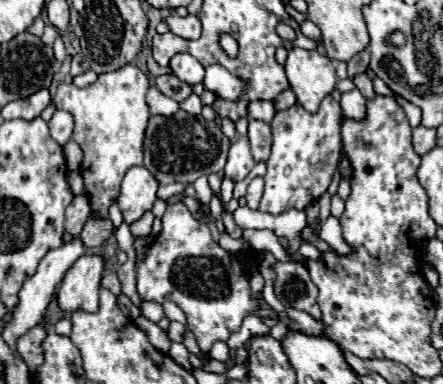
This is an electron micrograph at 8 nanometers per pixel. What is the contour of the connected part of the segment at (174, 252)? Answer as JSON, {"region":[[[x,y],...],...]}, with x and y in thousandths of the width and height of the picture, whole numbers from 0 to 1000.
{"region":[[[379,534],[366,565],[366,607],[343,628],[330,674],[307,695],[316,779],[348,779],[352,789],[388,784],[424,826],[424,852],[442,872],[447,904],[460,924],[488,888],[515,888],[560,820],[582,820],[609,852],[632,836],[632,815],[614,805],[591,773],[573,773],[564,753],[564,716],[578,690],[573,648],[524,664],[497,643],[470,586],[438,570],[411,534]]]}

